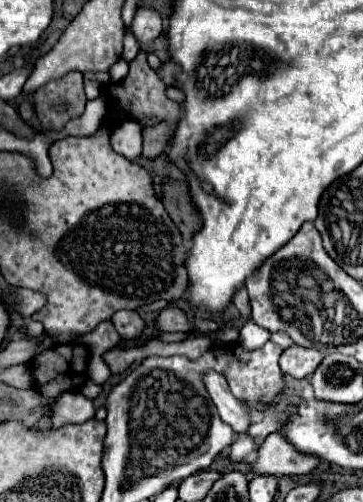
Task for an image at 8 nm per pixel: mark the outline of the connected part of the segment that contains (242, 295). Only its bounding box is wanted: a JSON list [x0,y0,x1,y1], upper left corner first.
[233,287,249,319]

